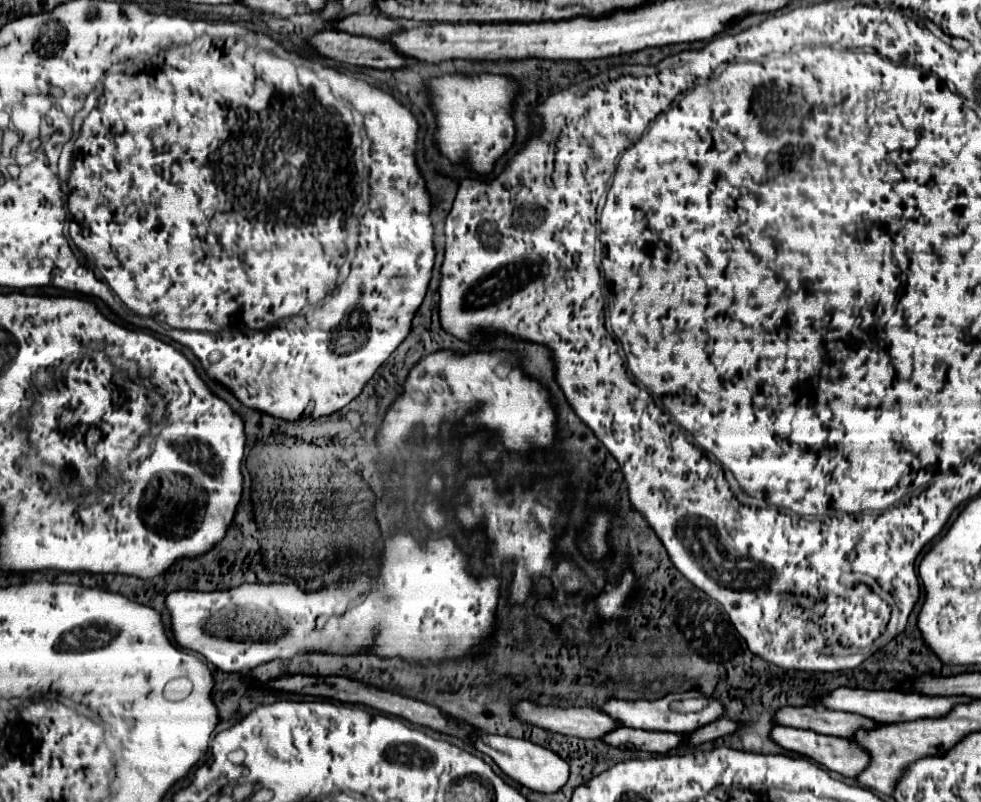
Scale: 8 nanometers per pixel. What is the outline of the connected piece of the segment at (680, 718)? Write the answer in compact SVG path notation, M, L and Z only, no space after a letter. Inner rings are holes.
M689 690L689 692L671 692L659 700L619 700L619 698L609 698L603 702L603 706L599 708L601 712L605 712L609 718L617 720L617 724L623 724L627 728L641 728L641 730L653 730L653 732L673 732L673 734L685 734L685 732L693 732L693 728L701 726L701 724L709 724L715 718L721 718L723 714L723 706L713 700L707 698L703 694L699 694L697 690ZM675 700L703 700L705 706L695 710L695 712L677 712L671 708L671 702Z

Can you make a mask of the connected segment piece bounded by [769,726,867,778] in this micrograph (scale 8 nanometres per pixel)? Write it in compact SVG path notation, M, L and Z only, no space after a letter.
M773 726L769 738L781 748L807 756L817 764L849 778L865 768L865 752L837 736L825 736L813 730Z

